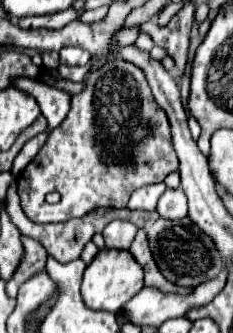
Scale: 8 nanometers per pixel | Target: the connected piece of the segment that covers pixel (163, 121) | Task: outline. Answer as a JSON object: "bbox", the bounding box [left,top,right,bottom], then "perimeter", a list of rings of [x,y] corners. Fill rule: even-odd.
{"bbox":[17,59,179,223],"perimeter":[[[113,59],[99,71],[91,73],[85,83],[85,91],[73,95],[67,119],[61,123],[61,127],[51,131],[47,143],[17,179],[21,207],[33,223],[61,223],[73,217],[83,217],[85,213],[99,207],[125,207],[129,195],[135,189],[161,183],[169,173],[179,169],[179,159],[171,143],[167,113],[155,103],[145,73],[139,67],[123,59]],[[55,189],[61,193],[61,203],[49,205],[45,195]]]}

